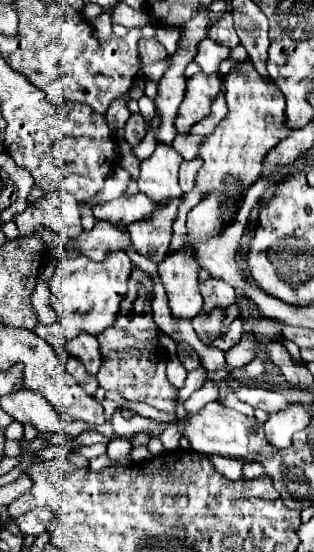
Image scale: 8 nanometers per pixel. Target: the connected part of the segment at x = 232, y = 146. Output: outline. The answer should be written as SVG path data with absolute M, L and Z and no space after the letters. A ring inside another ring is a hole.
M240 62L240 72L230 74L226 80L226 102L228 116L216 126L216 130L202 140L202 146L196 158L202 160L202 166L196 176L196 188L202 198L208 198L212 192L220 192L222 208L236 206L248 192L252 184L260 180L260 170L264 156L272 150L280 140L288 138L292 128L286 128L286 104L280 88L272 80L262 80L254 70L252 62ZM232 176L236 182L236 190L226 188L226 178Z

